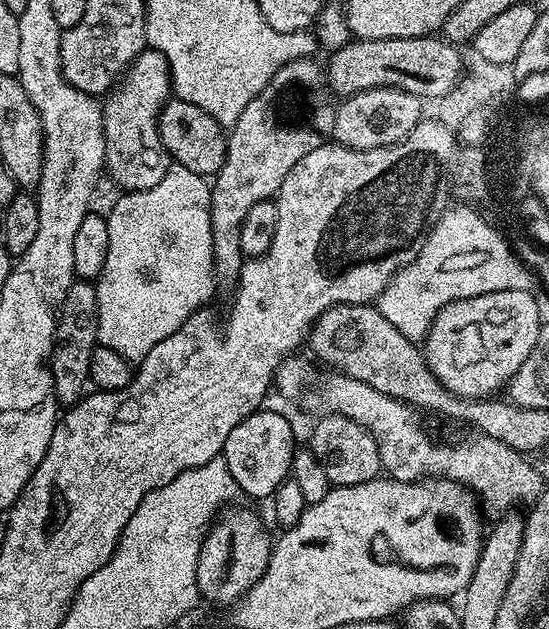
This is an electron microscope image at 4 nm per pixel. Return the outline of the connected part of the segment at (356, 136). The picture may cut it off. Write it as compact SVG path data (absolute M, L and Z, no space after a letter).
M392 87L366 89L347 96L336 110L332 139L355 151L400 143L422 121L421 102L420 97Z

